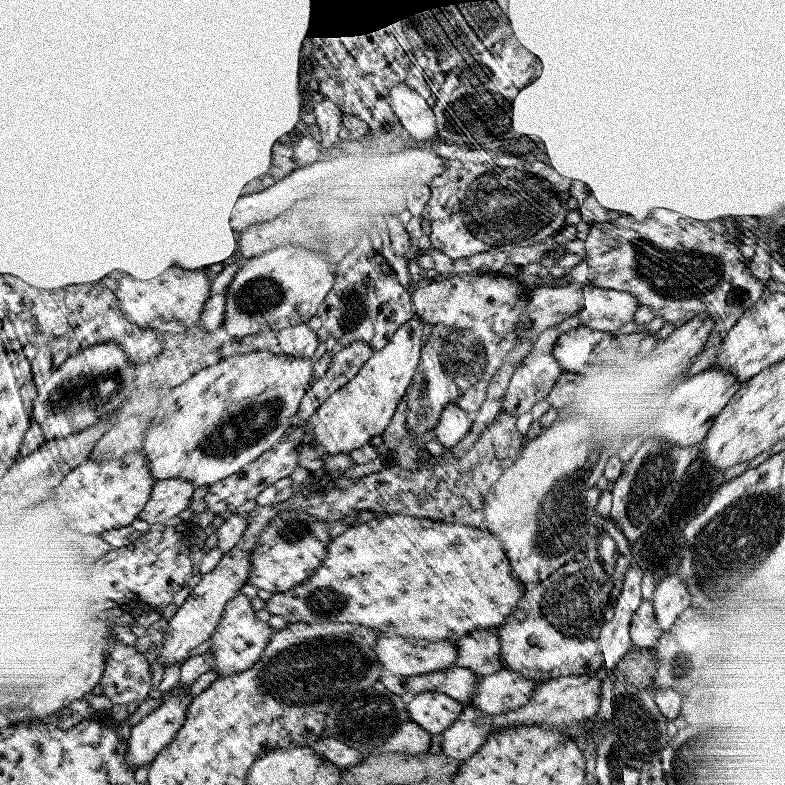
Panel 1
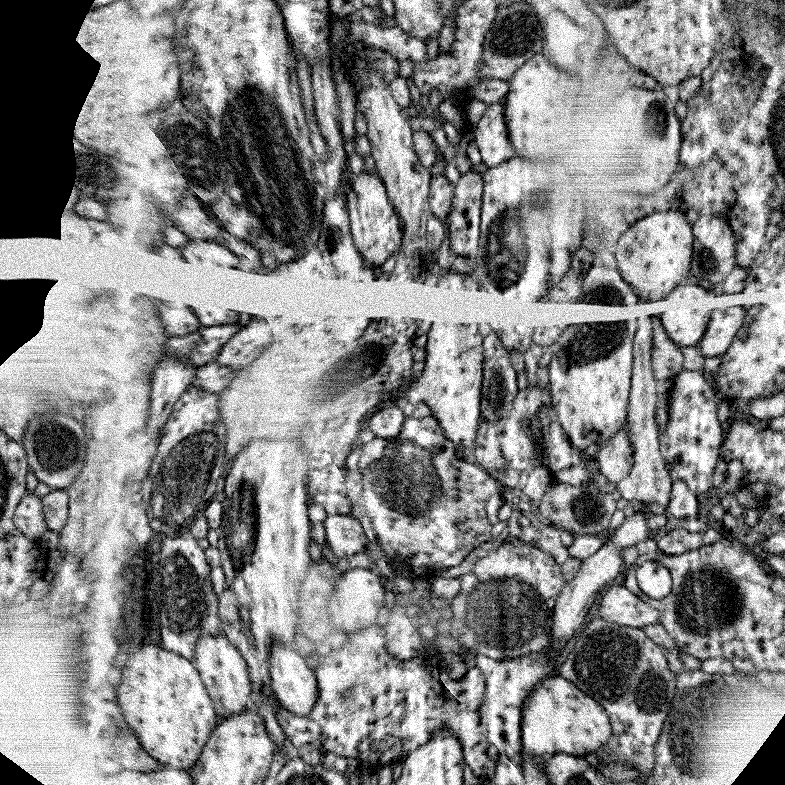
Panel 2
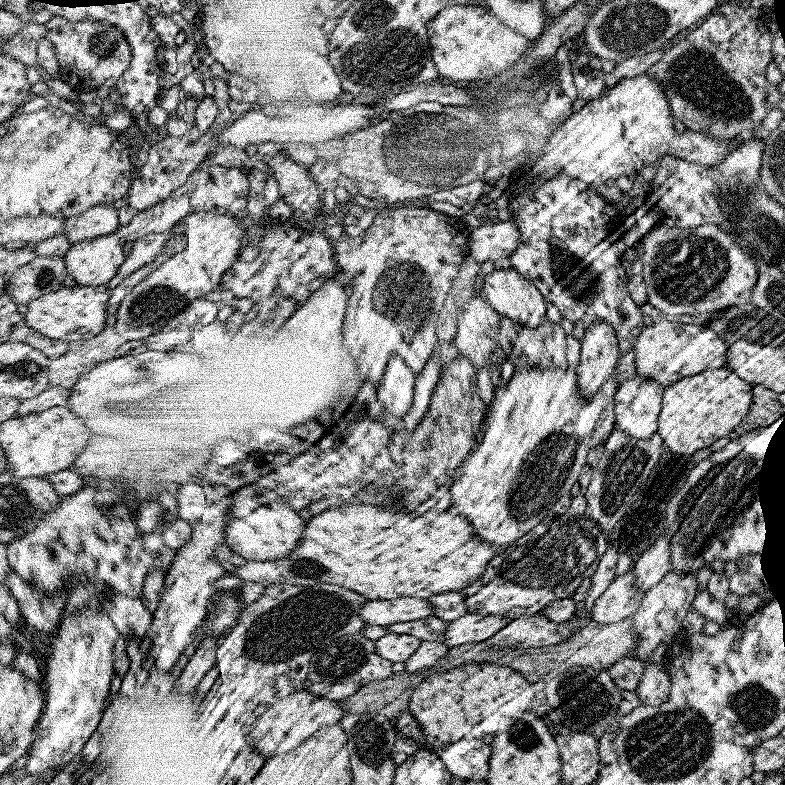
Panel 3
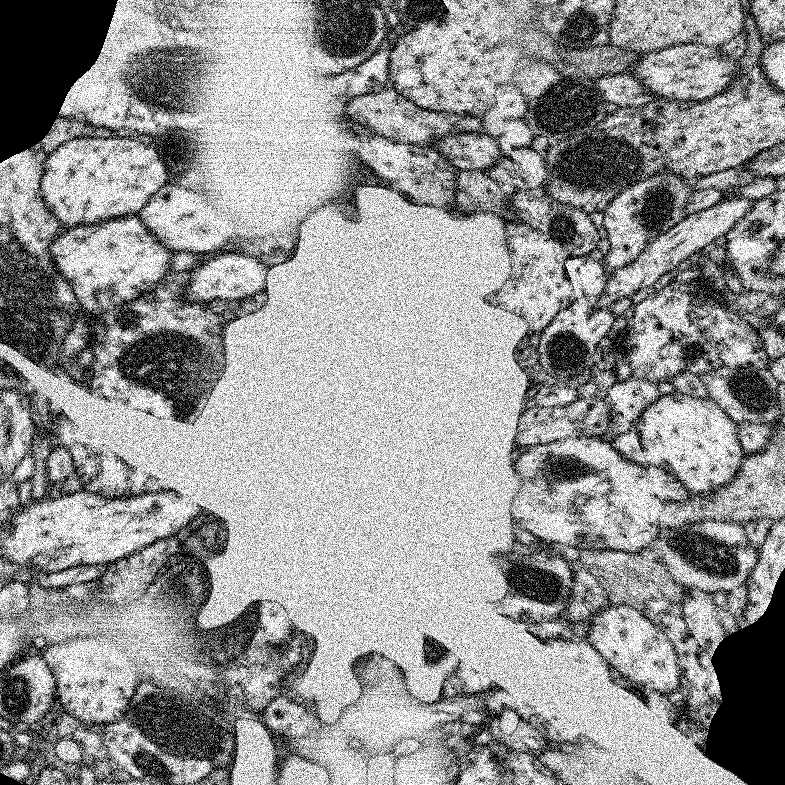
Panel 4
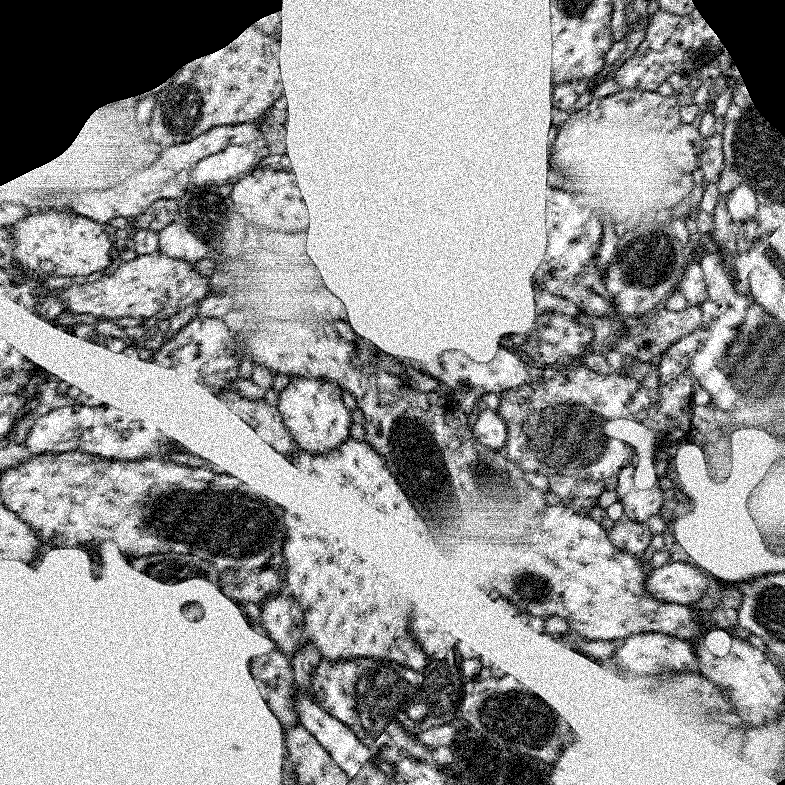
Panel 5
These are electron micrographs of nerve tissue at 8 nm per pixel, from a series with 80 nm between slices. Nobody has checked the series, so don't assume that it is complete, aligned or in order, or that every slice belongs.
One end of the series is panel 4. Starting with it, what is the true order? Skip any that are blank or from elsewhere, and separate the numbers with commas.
4, 1, 3, 2, 5

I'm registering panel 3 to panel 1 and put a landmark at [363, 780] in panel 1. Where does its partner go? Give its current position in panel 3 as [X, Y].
[338, 711]

